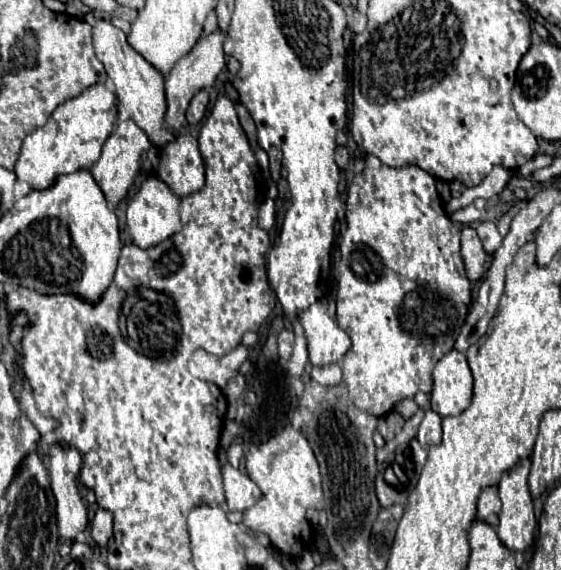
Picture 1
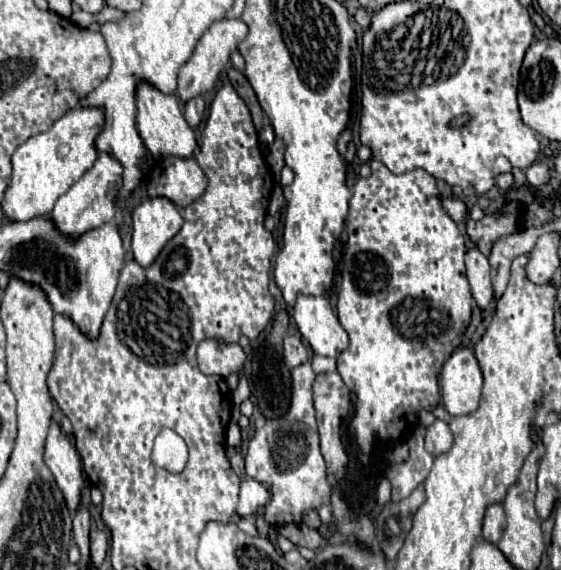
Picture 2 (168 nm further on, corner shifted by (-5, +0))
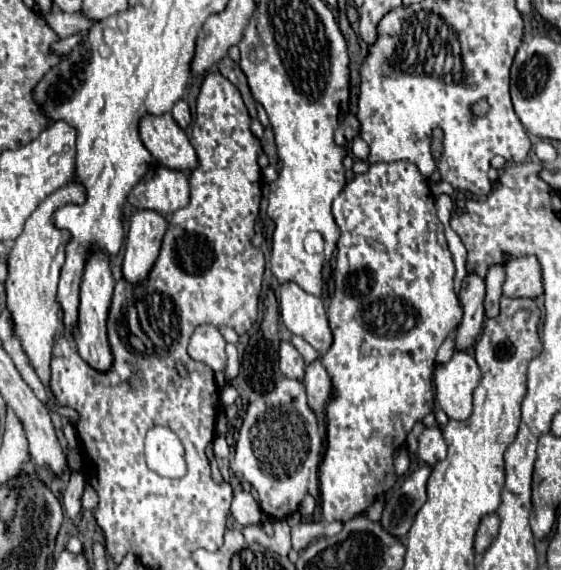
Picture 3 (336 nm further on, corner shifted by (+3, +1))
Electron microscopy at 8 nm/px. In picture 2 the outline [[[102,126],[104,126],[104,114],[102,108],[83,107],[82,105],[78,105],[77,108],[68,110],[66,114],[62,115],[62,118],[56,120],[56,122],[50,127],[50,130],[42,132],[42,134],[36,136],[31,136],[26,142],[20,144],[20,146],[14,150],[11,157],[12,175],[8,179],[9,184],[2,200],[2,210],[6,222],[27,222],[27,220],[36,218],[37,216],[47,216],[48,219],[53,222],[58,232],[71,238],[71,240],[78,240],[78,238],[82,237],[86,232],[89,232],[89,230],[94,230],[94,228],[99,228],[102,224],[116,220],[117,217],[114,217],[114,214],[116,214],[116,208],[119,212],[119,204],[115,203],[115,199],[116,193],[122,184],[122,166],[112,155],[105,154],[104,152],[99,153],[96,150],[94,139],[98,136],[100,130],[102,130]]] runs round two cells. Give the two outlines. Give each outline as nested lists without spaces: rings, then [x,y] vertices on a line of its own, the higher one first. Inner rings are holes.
[[[83,107],[68,110],[56,120],[50,130],[31,136],[14,150],[11,163],[12,175],[2,200],[6,222],[27,222],[37,216],[50,214],[58,198],[94,165],[99,152],[94,139],[104,126],[102,108]]]
[[[104,152],[98,154],[98,159],[80,179],[62,194],[50,214],[47,215],[56,227],[71,240],[78,240],[89,230],[99,228],[102,224],[116,220],[116,208],[119,212],[119,204],[115,203],[116,193],[122,184],[122,166],[112,155]]]

